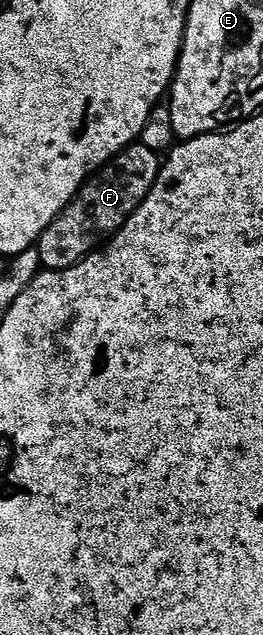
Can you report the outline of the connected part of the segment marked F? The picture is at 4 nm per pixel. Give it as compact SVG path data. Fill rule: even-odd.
M132 144L125 147L111 161L99 167L84 182L83 187L75 193L71 203L55 217L53 224L49 224L49 228L45 228L45 232L37 243L39 265L43 270L64 270L67 266L76 266L81 259L92 253L104 239L114 234L127 221L127 217L142 204L145 196L151 191L151 185L157 180L161 158L158 158L149 147L139 145Z

